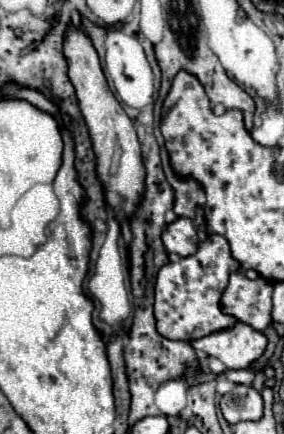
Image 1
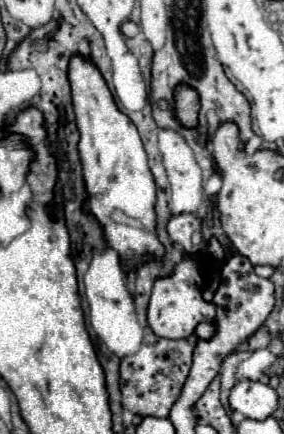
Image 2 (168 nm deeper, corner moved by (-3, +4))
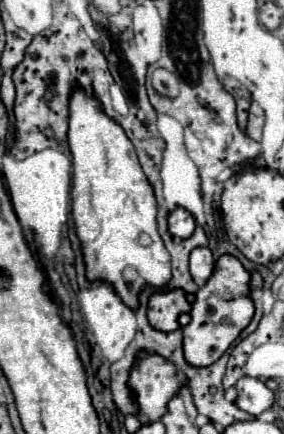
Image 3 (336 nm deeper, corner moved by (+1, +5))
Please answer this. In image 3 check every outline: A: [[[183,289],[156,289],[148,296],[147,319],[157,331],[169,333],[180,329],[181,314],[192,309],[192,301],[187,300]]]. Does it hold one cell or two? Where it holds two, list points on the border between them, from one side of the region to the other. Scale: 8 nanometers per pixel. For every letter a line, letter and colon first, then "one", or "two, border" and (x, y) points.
A: one

